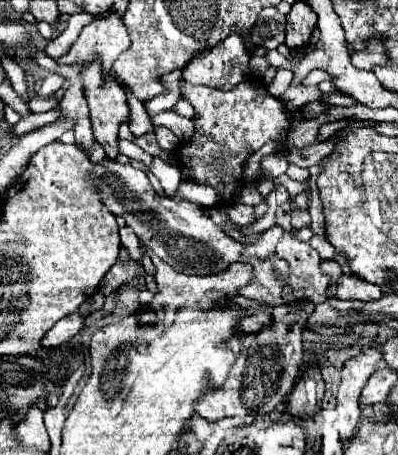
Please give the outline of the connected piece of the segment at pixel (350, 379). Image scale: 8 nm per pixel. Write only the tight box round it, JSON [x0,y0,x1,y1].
[334,345,382,439]

